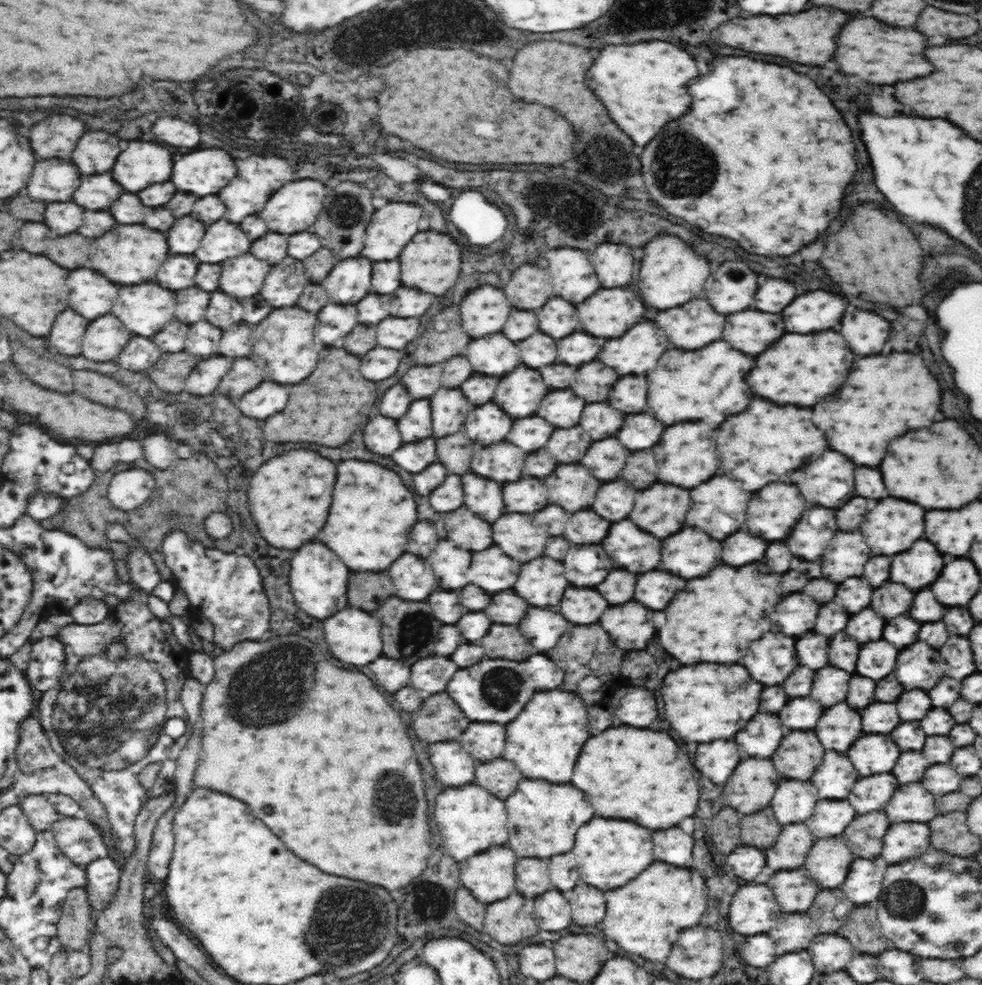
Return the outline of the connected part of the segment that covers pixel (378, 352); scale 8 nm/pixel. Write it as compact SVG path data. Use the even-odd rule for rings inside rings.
M374 348L368 354L360 356L360 372L368 380L386 380L392 374L396 374L398 364L402 362L404 352L402 350L390 350L390 348Z

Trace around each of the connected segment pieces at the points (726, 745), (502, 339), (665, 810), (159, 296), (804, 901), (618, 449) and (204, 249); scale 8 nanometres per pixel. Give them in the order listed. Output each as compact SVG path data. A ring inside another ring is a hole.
M714 740L708 744L700 744L696 750L694 766L700 770L702 776L710 778L714 784L724 784L738 764L740 752L730 740Z
M490 334L488 338L472 340L468 344L468 360L476 372L488 376L504 376L520 364L520 350L504 334Z
M632 726L610 728L590 738L576 762L572 784L586 792L590 804L596 808L596 816L632 820L650 830L666 830L676 826L682 818L692 816L696 812L700 794L698 780L692 774L692 764L688 762L688 756L676 746L676 742L668 734L638 730Z
M136 284L120 288L112 314L118 316L132 334L150 338L174 318L174 306L176 300L170 290L158 284Z
M802 868L776 872L774 876L768 878L766 886L772 888L784 912L808 910L818 894L818 886L814 884L814 880L808 878L808 874Z
M608 438L608 440L594 442L588 448L582 464L590 470L592 476L608 482L618 478L628 456L630 456L628 448L624 448L616 438Z
M218 220L208 226L202 244L196 250L196 256L200 258L200 262L218 264L246 252L250 252L250 240L240 230L240 226L226 220Z

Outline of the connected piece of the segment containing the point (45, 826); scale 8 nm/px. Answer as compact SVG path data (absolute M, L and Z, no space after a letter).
M47 795L24 796L18 805L28 817L32 828L37 831L48 831L60 817Z

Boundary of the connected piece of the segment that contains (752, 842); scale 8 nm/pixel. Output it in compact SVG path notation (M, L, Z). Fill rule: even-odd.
M766 807L757 813L743 815L739 827L742 842L754 848L771 847L782 830L773 808Z

